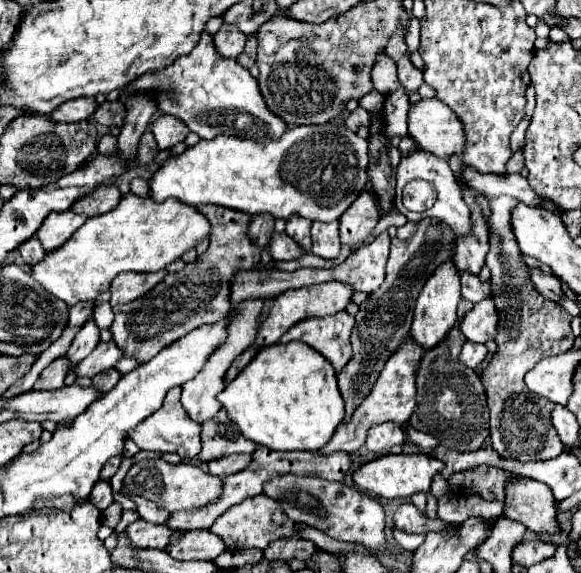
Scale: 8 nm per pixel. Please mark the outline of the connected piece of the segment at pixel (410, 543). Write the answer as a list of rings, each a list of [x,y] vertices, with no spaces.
[[[392,527],[393,536],[400,547],[414,552],[425,540],[425,534],[408,534]]]

